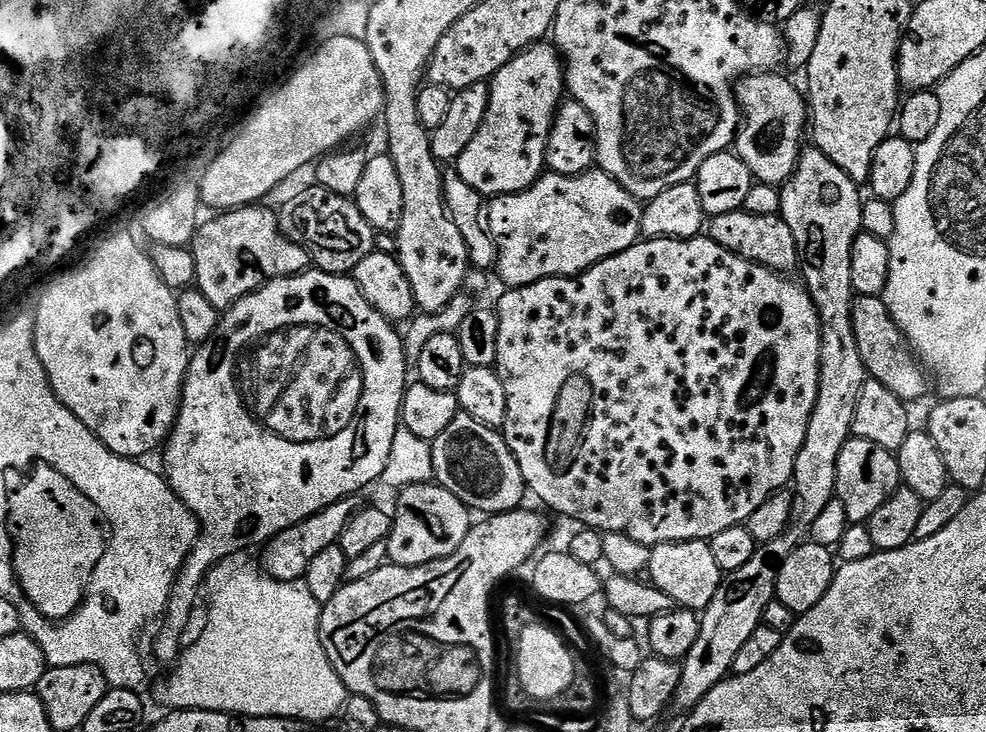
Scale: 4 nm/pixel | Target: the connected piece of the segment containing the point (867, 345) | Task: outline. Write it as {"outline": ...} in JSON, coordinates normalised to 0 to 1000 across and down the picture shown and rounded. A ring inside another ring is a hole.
{"outline":[[[869,404],[864,413],[864,439],[866,462],[870,462],[870,484],[874,484],[874,495],[881,515],[895,522],[899,533],[906,536],[915,548],[935,545],[941,536],[937,526],[938,504],[917,460],[917,452],[907,440],[896,408],[890,404]]]}

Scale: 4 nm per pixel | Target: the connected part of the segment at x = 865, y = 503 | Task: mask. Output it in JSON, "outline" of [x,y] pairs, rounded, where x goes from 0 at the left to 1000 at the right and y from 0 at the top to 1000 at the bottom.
{"outline":[[[862,598],[858,609],[854,609],[854,620],[850,620],[848,633],[850,653],[848,654],[847,682],[858,691],[861,716],[875,716],[880,712],[914,665],[913,631],[910,619],[899,615],[895,609],[886,609],[886,604]]]}

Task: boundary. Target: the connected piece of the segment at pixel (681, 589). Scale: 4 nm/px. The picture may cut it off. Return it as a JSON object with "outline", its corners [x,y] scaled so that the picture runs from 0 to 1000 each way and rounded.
{"outline":[[[690,738],[686,743],[664,745],[659,757],[655,787],[663,802],[682,818],[683,827],[707,839],[713,837],[720,822],[724,822],[724,811],[728,811],[732,791],[722,745],[716,738]]]}

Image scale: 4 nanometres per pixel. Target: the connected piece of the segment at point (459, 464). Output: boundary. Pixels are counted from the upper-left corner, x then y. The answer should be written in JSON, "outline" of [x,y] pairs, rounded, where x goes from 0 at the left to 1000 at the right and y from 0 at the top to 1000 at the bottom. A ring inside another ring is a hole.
{"outline":[[[470,566],[460,571],[442,601],[437,602],[438,609],[438,649],[441,660],[448,663],[460,680],[465,680],[480,701],[502,702],[505,699],[521,699],[528,693],[533,679],[533,663],[525,631],[516,615],[515,605],[504,586],[489,582],[489,577],[481,577],[481,571]]]}

